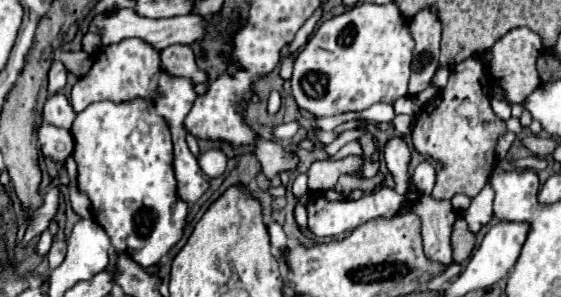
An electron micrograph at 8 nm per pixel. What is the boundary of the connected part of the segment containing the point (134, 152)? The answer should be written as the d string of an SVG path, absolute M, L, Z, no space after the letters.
M144 99L124 103L90 103L72 123L74 159L78 165L78 189L92 201L92 215L108 233L116 251L124 251L140 267L156 265L162 255L182 237L188 205L176 195L176 177L172 169L172 139L164 117L160 117Z

